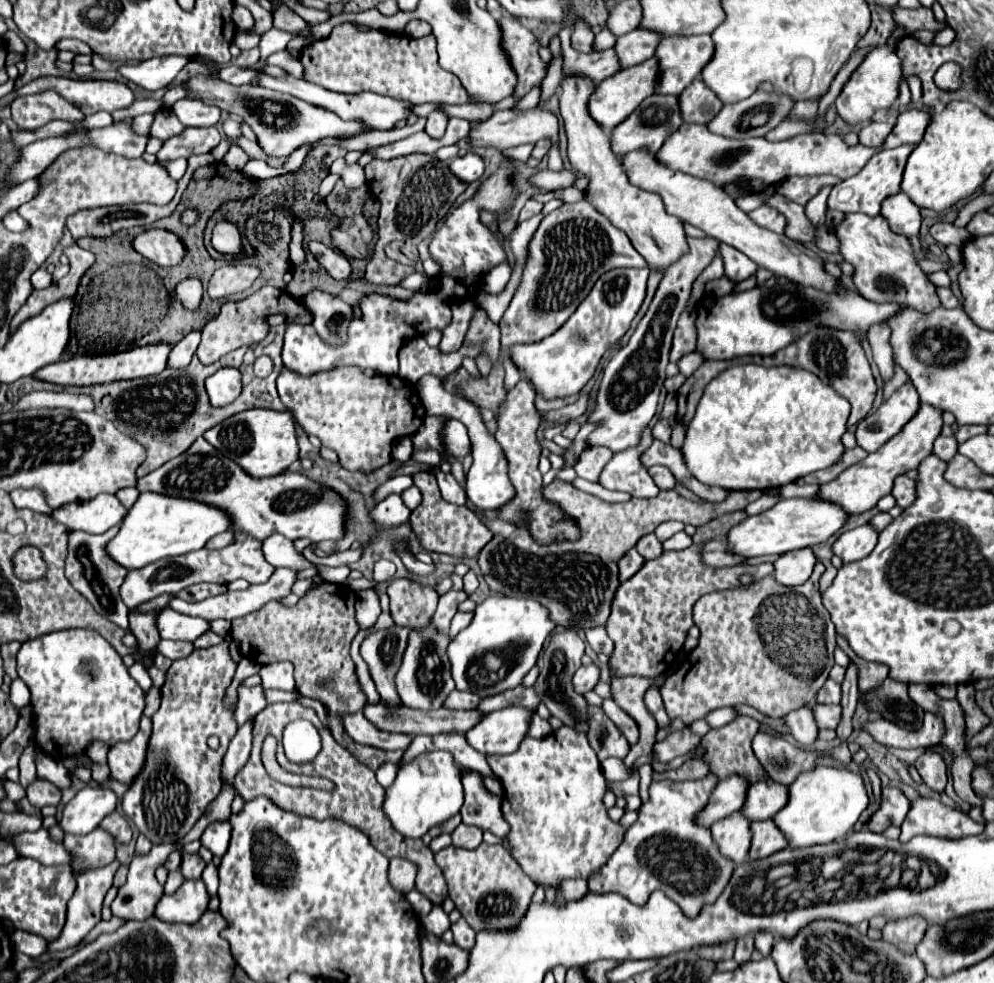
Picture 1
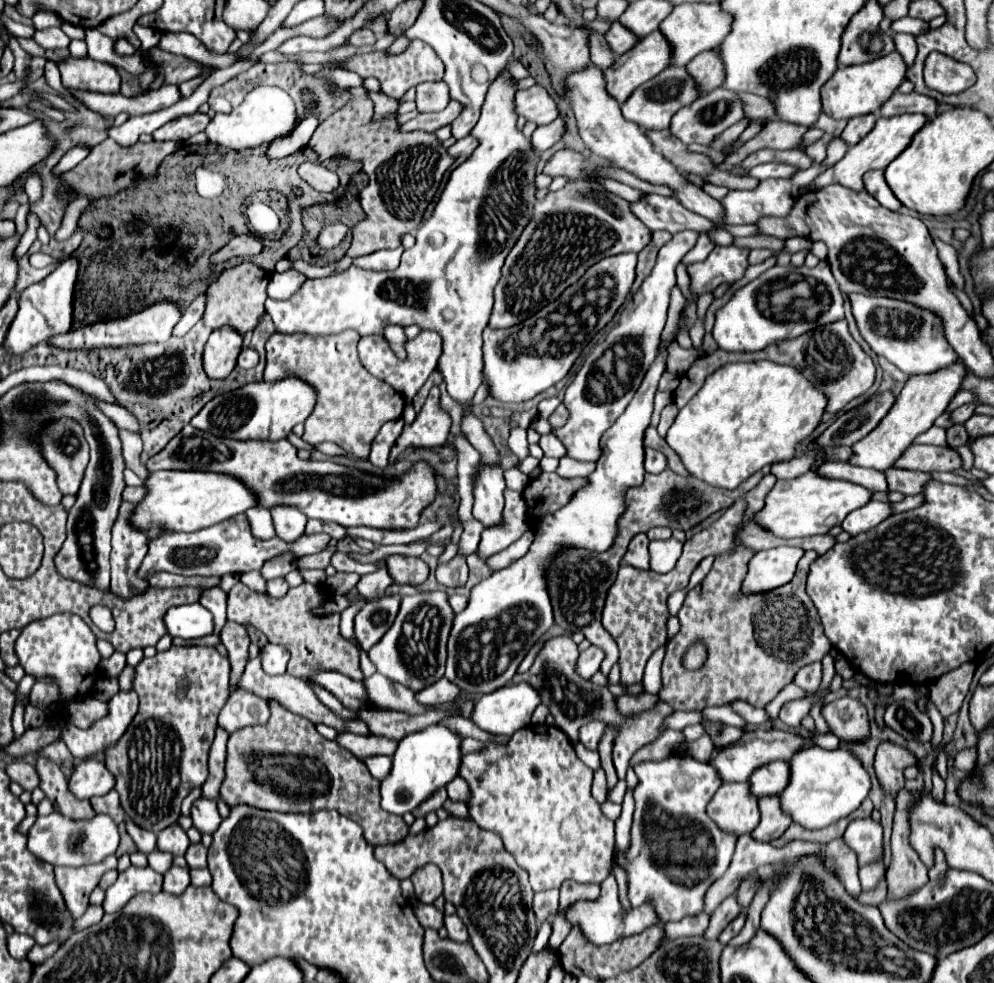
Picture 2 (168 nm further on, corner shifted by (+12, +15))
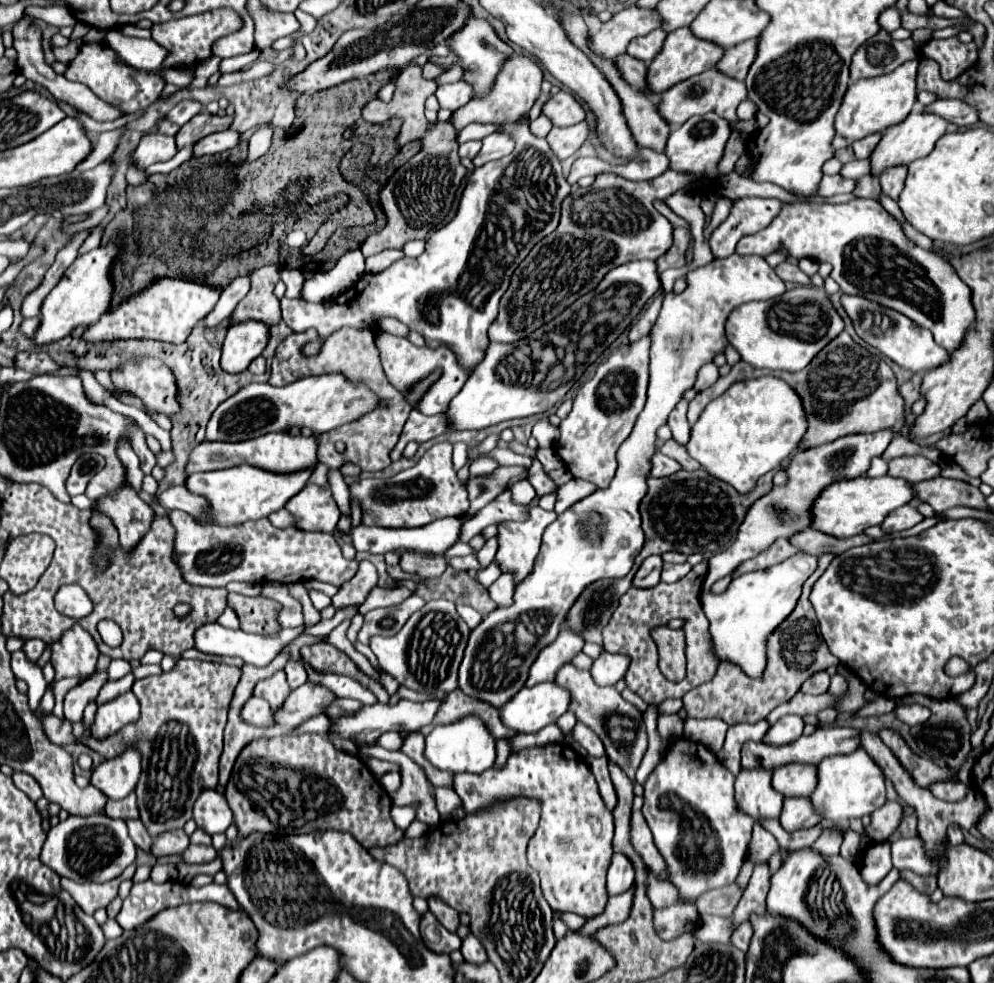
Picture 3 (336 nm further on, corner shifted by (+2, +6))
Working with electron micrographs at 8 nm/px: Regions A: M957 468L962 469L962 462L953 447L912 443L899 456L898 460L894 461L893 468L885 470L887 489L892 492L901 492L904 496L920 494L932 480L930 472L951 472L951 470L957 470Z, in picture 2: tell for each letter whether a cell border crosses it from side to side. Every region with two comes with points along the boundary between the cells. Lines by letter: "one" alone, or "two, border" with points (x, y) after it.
A: two, border (893, 467), (927, 471), (929, 473)

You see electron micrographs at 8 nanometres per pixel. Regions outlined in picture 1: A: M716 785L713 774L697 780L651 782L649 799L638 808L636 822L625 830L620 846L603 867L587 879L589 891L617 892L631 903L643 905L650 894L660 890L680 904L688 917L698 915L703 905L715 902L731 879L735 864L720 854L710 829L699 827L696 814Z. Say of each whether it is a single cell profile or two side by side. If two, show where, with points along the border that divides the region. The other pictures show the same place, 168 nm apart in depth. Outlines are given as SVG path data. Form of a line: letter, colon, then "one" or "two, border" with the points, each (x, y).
A: one

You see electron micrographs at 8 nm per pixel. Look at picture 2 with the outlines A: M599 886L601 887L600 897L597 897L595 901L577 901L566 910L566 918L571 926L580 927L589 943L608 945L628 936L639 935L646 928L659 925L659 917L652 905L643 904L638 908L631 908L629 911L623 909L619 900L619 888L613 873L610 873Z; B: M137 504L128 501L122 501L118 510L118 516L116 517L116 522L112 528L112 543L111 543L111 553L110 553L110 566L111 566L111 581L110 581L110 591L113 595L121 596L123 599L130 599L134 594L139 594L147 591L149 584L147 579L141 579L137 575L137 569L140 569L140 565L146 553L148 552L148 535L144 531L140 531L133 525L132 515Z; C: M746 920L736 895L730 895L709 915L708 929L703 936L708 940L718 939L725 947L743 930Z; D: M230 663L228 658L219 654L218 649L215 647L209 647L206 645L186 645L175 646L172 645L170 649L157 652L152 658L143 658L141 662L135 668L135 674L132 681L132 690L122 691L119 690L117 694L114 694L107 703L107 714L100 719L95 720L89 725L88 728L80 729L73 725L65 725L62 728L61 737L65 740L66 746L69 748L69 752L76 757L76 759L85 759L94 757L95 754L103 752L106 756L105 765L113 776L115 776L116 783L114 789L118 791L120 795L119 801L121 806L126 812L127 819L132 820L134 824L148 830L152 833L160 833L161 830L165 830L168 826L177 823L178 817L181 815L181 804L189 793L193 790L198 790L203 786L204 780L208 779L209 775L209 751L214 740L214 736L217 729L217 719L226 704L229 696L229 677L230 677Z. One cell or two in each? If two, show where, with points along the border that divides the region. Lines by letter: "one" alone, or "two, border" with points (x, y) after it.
A: one
B: one
C: two, border (741, 913), (719, 933), (717, 938)
D: two, border (133, 689), (138, 699), (138, 709), (123, 734), (104, 752)

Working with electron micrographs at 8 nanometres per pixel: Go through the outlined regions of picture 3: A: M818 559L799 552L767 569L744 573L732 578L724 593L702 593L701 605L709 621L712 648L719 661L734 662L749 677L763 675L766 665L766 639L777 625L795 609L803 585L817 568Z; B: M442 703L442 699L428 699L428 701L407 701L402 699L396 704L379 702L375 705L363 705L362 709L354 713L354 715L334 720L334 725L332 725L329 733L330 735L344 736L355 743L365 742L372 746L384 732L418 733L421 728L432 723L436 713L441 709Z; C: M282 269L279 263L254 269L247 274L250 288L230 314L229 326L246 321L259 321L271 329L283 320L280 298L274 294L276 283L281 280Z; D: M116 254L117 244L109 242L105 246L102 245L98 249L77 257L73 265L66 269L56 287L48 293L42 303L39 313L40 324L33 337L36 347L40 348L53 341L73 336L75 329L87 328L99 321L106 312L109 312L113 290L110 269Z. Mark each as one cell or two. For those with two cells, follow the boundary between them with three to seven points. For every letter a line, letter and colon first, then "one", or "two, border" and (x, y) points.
A: one
B: one
C: one
D: one

